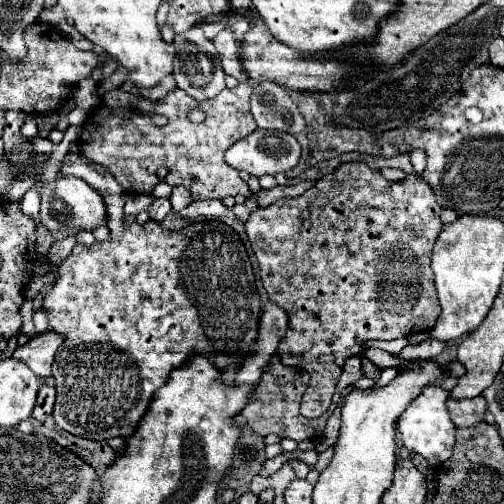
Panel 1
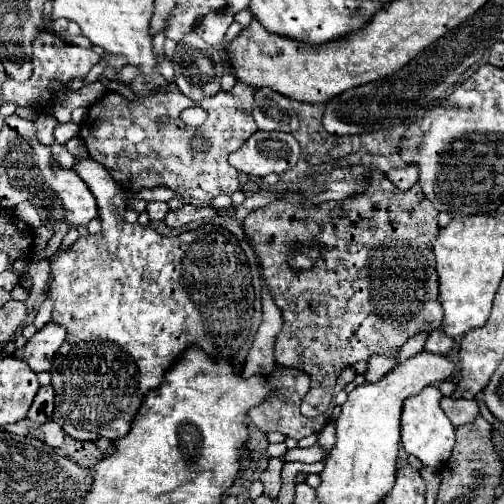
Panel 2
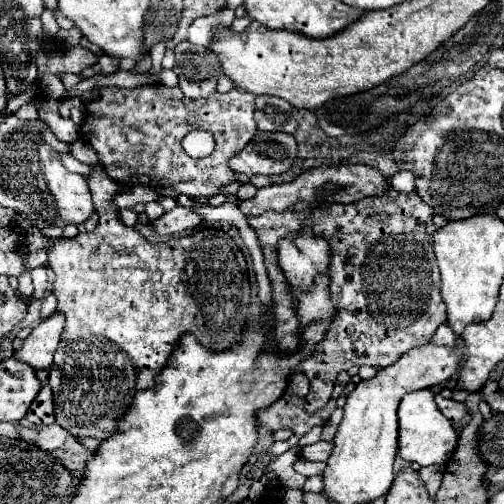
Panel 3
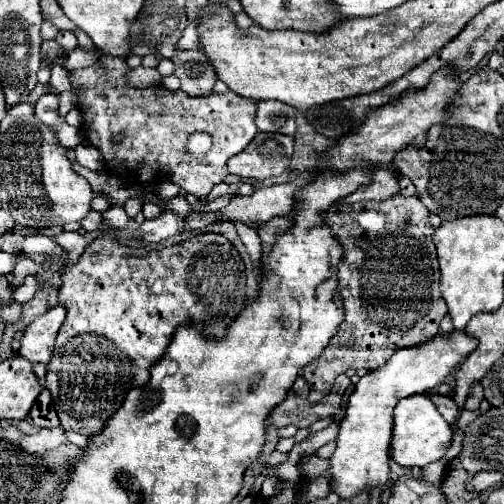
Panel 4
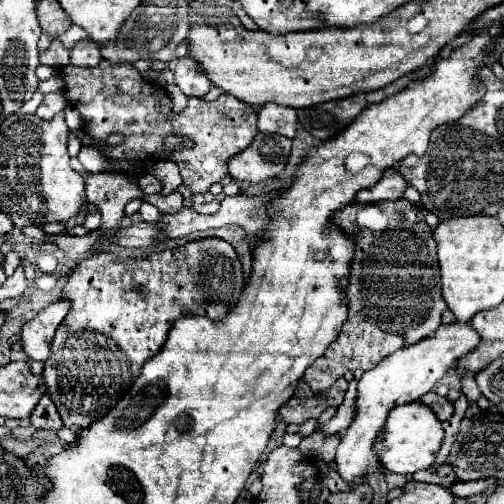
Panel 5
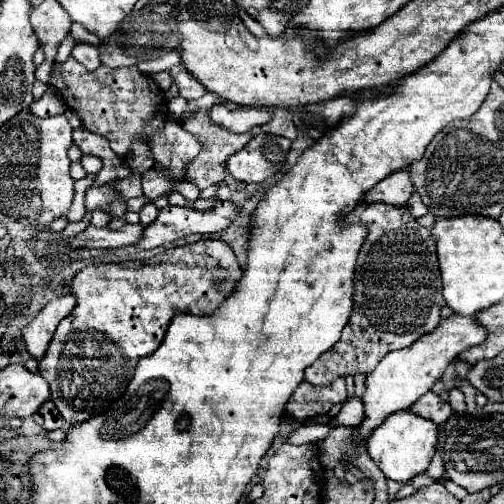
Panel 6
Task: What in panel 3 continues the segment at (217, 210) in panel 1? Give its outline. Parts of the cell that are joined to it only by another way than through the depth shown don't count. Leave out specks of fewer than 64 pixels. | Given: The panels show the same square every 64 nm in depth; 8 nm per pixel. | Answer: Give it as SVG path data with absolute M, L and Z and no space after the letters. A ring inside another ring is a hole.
M176 206L170 212L164 212L158 220L150 222L152 228L160 234L160 236L170 236L170 234L180 234L186 228L194 228L200 224L200 216L196 216L194 212L186 210L184 206Z

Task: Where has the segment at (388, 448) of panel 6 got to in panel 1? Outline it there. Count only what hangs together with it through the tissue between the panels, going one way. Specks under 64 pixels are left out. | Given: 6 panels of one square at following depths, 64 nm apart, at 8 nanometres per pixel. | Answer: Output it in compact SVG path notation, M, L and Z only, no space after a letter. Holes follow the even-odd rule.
M426 386L422 390L422 394L408 404L408 408L404 410L404 414L398 420L398 432L402 436L404 448L424 456L430 466L438 466L452 456L456 426L452 424L450 414L446 410L448 396L450 394L446 390L442 390L440 386Z

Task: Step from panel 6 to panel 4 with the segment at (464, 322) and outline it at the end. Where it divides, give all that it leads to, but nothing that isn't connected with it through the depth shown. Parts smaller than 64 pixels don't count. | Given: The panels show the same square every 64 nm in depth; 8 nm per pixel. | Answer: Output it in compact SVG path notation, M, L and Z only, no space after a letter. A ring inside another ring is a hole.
M452 330L450 334L436 334L432 340L418 346L398 350L388 362L376 370L370 370L360 378L354 392L348 398L346 418L340 424L340 434L336 438L338 446L330 458L330 478L334 480L334 492L340 498L352 498L362 490L372 490L374 486L388 484L390 460L388 460L388 440L392 438L392 410L400 398L414 394L426 394L440 386L454 368L466 358L478 340L466 330Z

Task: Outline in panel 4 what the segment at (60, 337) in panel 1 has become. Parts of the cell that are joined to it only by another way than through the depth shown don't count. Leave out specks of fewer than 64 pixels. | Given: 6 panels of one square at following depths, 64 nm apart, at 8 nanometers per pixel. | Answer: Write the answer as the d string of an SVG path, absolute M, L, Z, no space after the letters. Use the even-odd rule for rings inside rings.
M62 304L50 308L42 316L38 316L34 322L30 322L22 336L22 346L18 350L18 356L30 360L30 362L42 362L48 364L54 348L54 340L58 334L58 328L62 326L66 318L66 308Z

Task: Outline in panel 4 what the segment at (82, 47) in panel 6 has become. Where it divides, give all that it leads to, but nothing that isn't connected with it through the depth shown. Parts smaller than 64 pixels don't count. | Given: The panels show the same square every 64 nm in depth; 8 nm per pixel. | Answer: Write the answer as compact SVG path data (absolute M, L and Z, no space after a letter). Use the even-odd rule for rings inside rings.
M76 48L74 52L70 52L70 54L66 54L66 60L64 60L64 68L68 68L68 70L76 70L76 68L86 68L86 66L92 66L92 64L96 64L96 60L100 58L100 54L98 52L88 52L88 50L84 50L84 48Z

